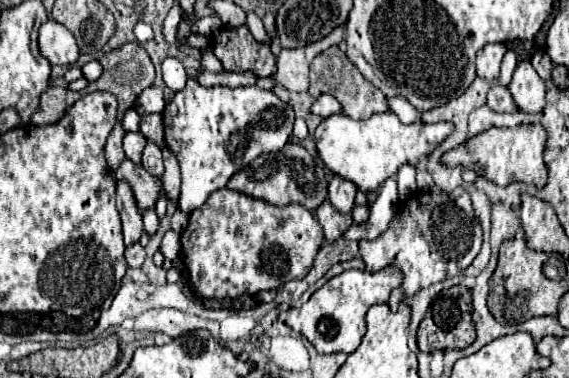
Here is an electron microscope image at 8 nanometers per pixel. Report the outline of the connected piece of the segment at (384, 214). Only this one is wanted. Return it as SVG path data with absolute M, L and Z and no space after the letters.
M391 176L383 182L381 188L387 188L387 198L377 198L371 204L371 214L369 220L363 224L353 224L345 236L353 238L353 240L373 240L377 238L381 232L387 230L389 222L393 220L395 214L395 206L399 202L399 194L397 194L397 178Z

